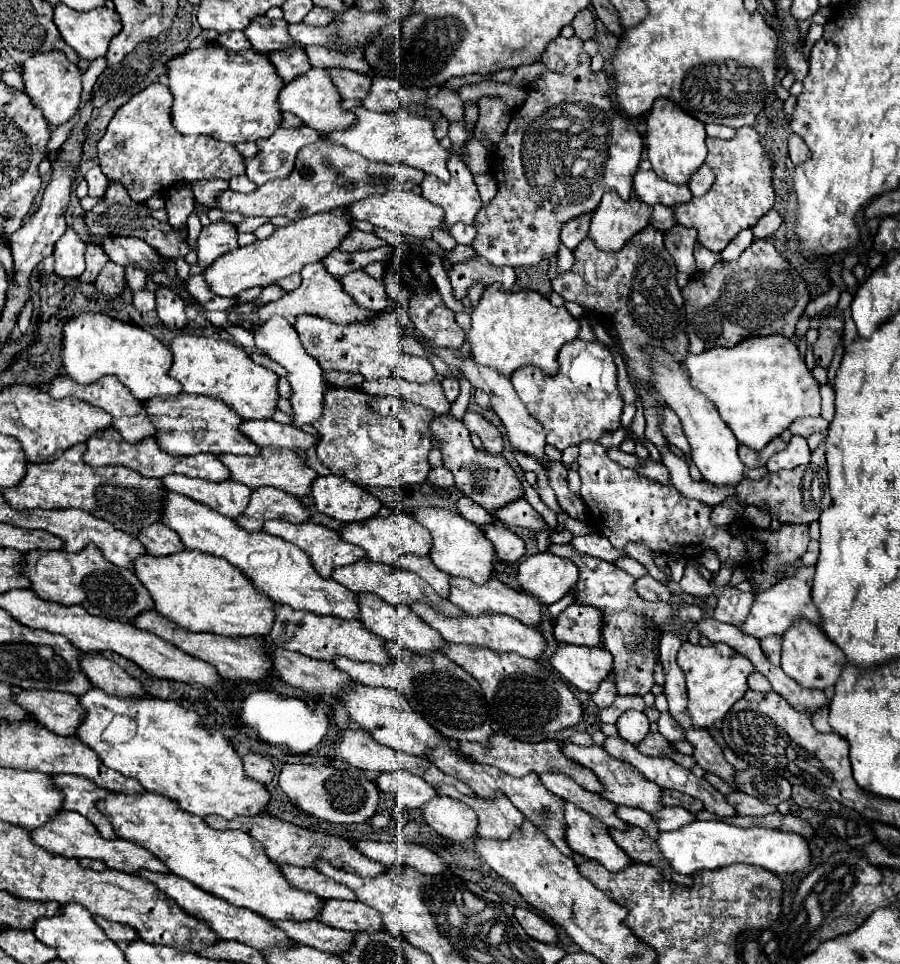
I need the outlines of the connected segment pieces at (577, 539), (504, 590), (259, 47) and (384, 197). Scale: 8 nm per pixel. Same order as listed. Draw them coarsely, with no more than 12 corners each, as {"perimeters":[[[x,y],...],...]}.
{"perimeters":[[[600,533],[574,535],[570,541],[580,553],[616,561],[616,551]],[[494,575],[484,585],[450,577],[450,603],[540,623],[540,603]],[[260,15],[244,29],[252,49],[268,53],[290,45],[284,19]],[[412,191],[376,193],[348,205],[354,219],[432,237],[444,211]]]}

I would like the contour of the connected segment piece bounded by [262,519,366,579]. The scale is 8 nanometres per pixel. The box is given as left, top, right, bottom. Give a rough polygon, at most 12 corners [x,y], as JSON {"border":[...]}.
{"border":[[270,519],[262,531],[308,553],[326,579],[334,567],[366,557],[338,531]]}

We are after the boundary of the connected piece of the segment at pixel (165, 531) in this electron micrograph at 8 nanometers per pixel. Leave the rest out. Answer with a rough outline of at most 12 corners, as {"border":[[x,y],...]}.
{"border":[[162,523],[144,527],[138,541],[150,555],[184,549],[180,537]]}

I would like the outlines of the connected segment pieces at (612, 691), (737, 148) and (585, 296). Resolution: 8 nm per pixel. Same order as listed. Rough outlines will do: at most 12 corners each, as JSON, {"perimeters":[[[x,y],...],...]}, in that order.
{"perimeters":[[[608,677],[592,693],[600,709],[612,705],[616,697],[614,681]],[[754,127],[706,139],[716,181],[672,207],[722,251],[774,205],[772,159]],[[652,225],[620,253],[584,239],[552,281],[616,329],[632,387],[684,361],[676,265]]]}

